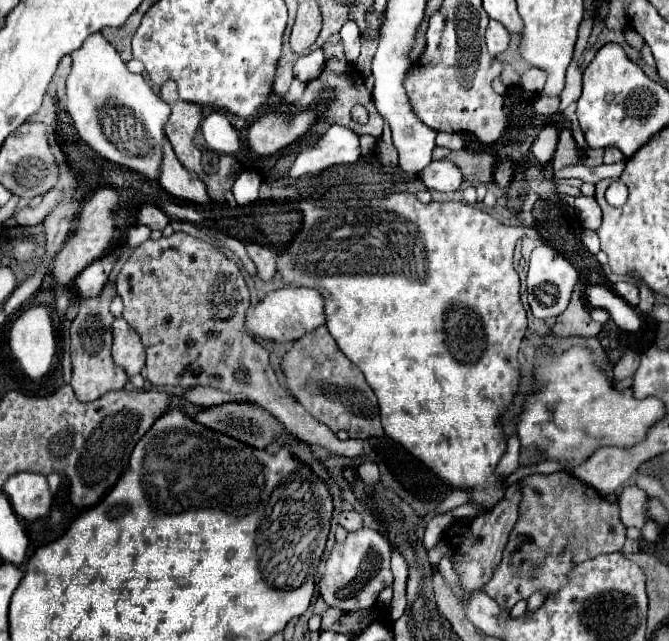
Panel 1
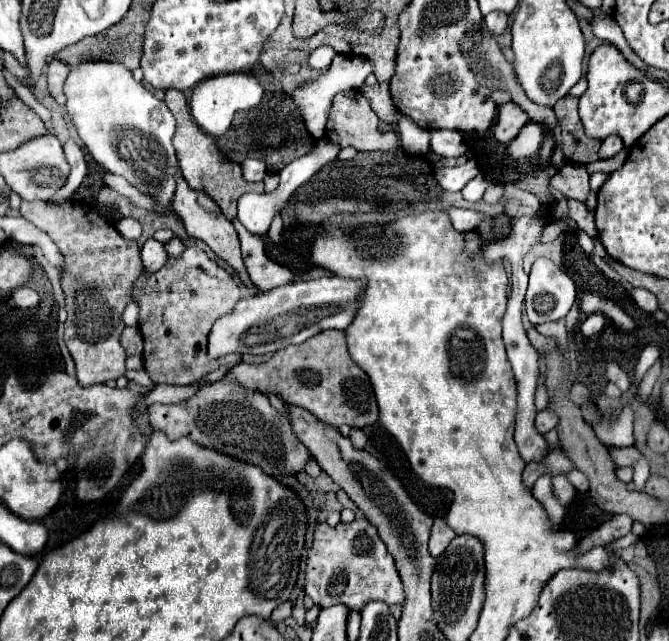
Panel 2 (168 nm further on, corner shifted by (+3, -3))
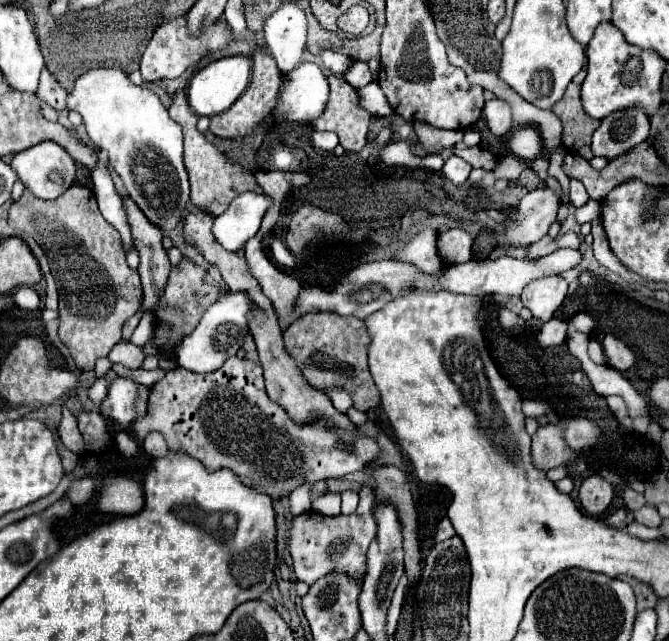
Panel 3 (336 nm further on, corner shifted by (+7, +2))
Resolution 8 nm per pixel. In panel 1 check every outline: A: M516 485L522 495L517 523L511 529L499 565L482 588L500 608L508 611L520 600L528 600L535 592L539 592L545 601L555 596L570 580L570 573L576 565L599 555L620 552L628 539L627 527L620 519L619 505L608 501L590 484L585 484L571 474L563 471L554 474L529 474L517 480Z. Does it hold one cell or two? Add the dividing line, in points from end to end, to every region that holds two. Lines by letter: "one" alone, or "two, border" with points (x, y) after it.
A: one

